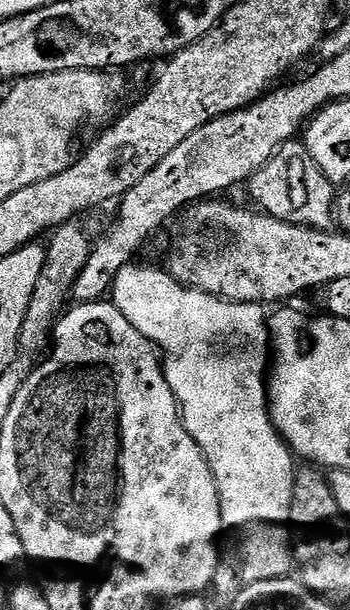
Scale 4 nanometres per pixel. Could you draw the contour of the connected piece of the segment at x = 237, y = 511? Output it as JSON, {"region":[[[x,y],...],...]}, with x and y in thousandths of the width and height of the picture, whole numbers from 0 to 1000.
{"region":[[[394,433],[360,434],[331,451],[320,498],[389,543],[400,543],[400,549],[420,552],[469,580],[474,626],[509,656],[526,700],[537,713],[560,720],[606,766],[629,811],[634,859],[691,872],[689,951],[717,959],[826,946],[834,939],[834,874],[823,862],[840,816],[846,751],[771,685],[766,600],[777,592],[777,567],[763,508],[746,498],[634,492],[577,480],[520,467],[471,439],[426,441]]]}

